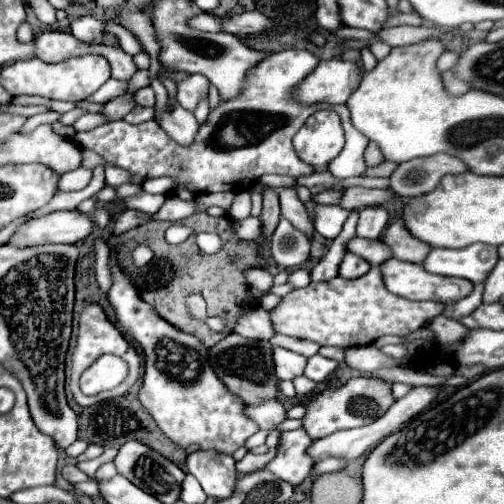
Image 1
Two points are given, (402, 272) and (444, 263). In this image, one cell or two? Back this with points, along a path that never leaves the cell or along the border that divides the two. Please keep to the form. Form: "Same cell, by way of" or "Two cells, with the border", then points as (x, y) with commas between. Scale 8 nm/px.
Two cells, with the border (422, 264), (422, 267), (430, 273), (461, 277), (469, 279), (469, 282), (474, 284)

